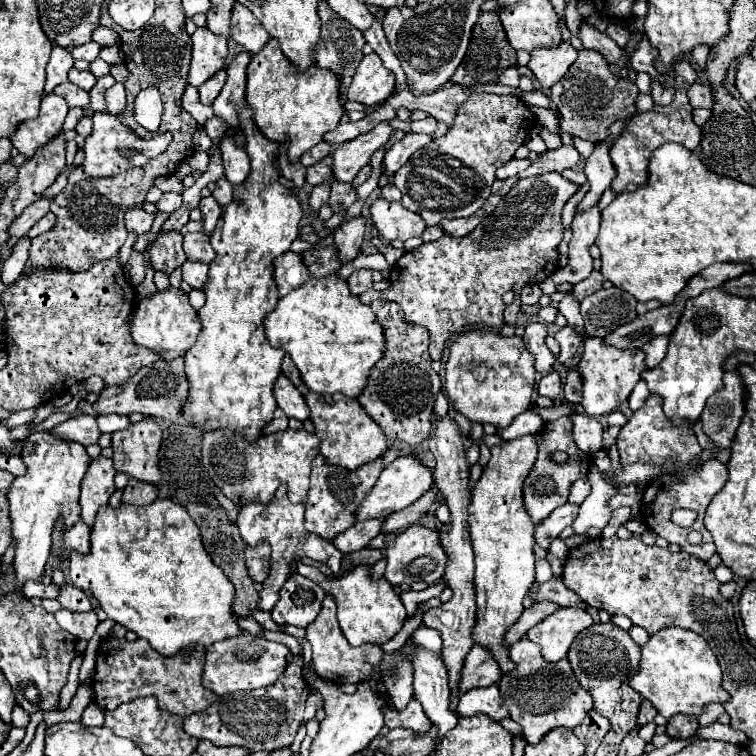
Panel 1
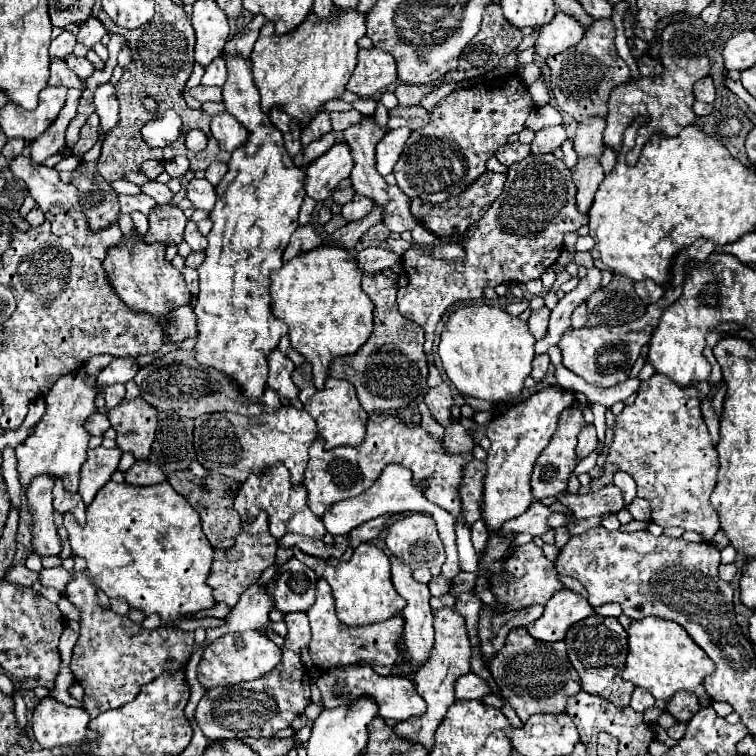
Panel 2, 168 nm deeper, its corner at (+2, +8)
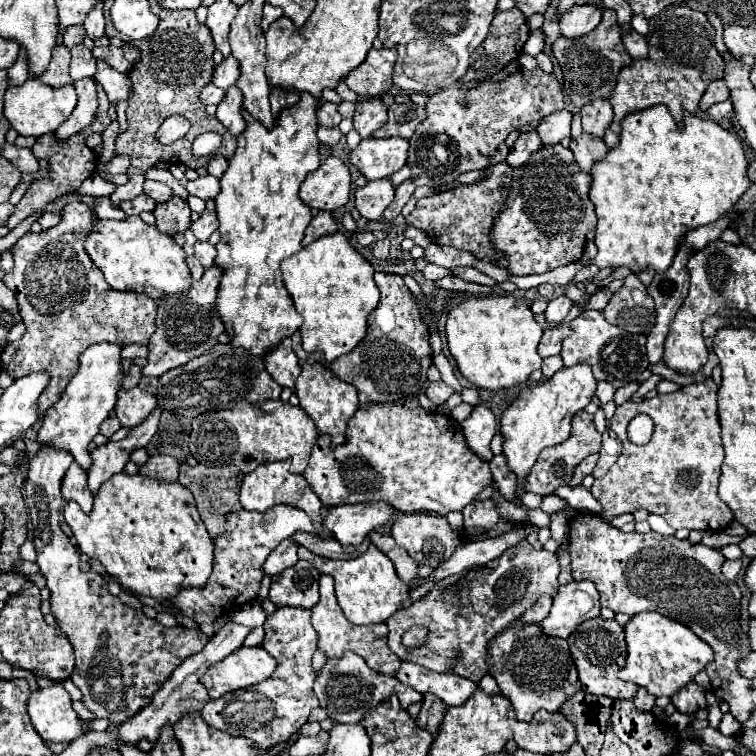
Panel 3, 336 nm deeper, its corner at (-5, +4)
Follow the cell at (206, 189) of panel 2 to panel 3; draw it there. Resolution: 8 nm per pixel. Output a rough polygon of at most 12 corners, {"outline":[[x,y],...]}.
{"outline":[[206,174],[188,182],[192,196],[202,200],[216,198],[220,182]]}

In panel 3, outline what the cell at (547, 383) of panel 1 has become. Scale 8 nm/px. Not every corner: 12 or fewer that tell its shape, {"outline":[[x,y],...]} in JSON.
{"outline":[[562,356],[542,360],[544,378],[554,376],[564,364]]}

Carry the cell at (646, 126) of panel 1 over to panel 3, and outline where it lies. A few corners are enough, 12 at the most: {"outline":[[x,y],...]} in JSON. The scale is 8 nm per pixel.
{"outline":[[674,4],[648,22],[648,58],[610,96],[626,114],[668,106],[682,124],[724,60],[704,12]]}

